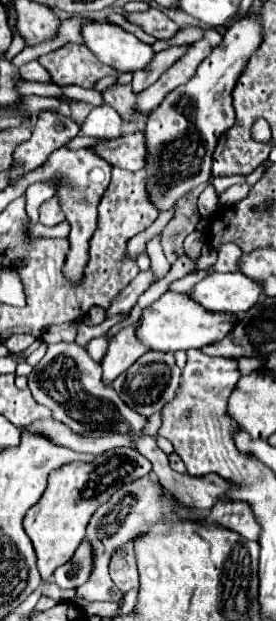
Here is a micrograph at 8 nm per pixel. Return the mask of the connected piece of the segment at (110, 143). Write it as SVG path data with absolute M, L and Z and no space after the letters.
M142 132L122 134L118 138L106 138L90 146L92 152L98 152L100 158L104 158L110 166L124 168L130 172L136 172L144 166L144 136Z

